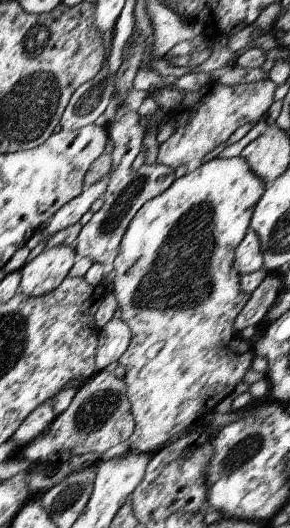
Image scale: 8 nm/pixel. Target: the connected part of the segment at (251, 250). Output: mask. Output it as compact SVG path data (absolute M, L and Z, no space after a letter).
M247 229L243 240L236 246L233 266L241 276L263 268L264 260L260 238L253 229Z

